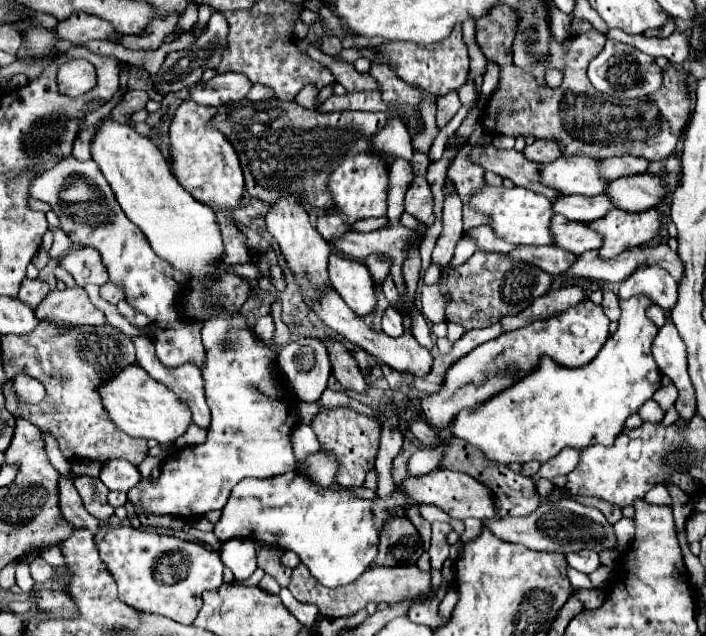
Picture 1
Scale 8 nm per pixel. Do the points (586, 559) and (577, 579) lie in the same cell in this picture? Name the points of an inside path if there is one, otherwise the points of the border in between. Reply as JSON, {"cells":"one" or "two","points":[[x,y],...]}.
{"cells":"two","points":[[567,564],[571,565],[575,570],[578,570],[579,572],[588,575]]}

